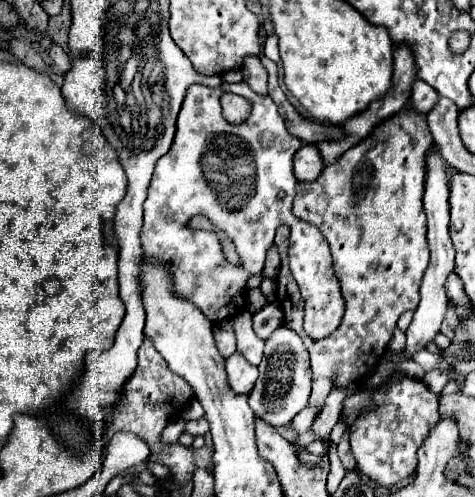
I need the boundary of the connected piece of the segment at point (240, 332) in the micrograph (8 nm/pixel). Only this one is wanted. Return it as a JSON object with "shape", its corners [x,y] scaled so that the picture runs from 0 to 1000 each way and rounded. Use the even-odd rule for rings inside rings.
{"shape":[[[512,624],[495,636],[495,672],[499,672],[499,700],[516,712],[516,720],[541,736],[554,716],[554,688],[537,676],[528,660],[528,628]]]}

